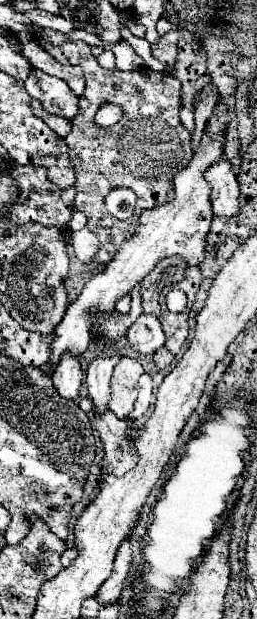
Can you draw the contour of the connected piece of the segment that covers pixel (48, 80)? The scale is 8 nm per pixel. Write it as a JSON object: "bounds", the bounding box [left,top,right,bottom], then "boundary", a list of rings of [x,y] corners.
{"bounds":[26,68,79,121],"boundary":[[[36,68],[30,70],[26,78],[26,90],[32,98],[40,100],[44,110],[50,114],[72,121],[79,114],[79,97],[76,96],[63,80],[48,76]]]}

